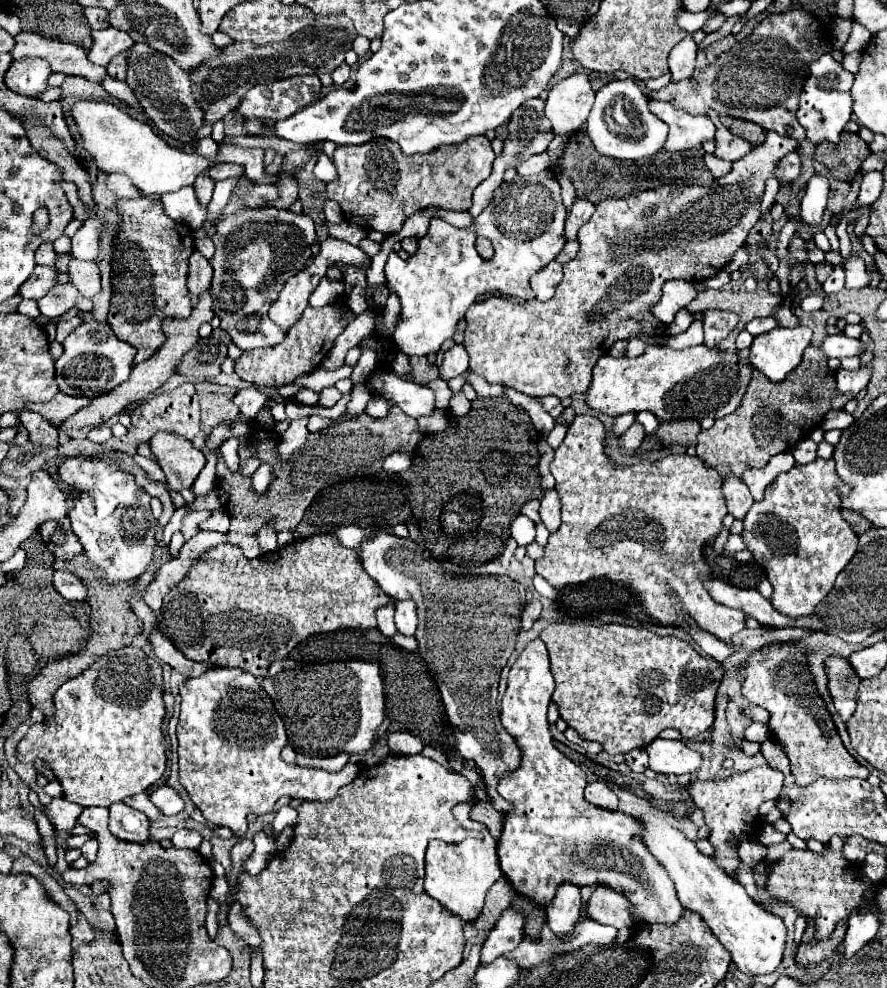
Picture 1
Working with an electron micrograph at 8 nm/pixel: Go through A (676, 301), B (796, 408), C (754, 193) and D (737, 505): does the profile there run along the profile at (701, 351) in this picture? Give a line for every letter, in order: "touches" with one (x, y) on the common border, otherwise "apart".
A: apart
B: touches (740, 399)
C: touches (592, 369)
D: apart

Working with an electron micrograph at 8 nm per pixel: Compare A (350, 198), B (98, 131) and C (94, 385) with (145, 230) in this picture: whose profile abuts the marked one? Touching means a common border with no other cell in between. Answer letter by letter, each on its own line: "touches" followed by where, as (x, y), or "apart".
A: apart
B: touches (151, 194)
C: touches (122, 340)

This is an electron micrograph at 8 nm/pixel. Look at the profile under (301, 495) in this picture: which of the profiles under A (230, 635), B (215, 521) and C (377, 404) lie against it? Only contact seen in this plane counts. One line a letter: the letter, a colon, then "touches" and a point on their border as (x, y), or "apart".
A: touches (242, 551)
B: touches (229, 519)
C: touches (379, 417)

